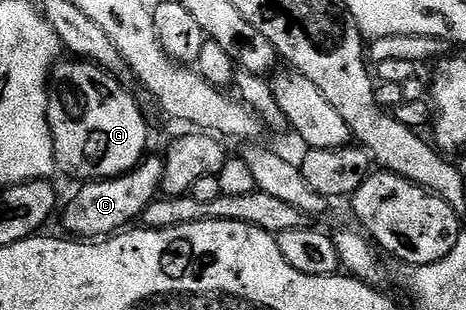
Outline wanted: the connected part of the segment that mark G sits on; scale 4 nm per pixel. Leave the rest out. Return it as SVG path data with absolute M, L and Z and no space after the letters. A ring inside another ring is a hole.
M64 59L53 68L48 91L52 146L59 172L77 177L77 182L121 177L132 172L149 152L148 121L139 103L116 81L113 74L90 61Z

